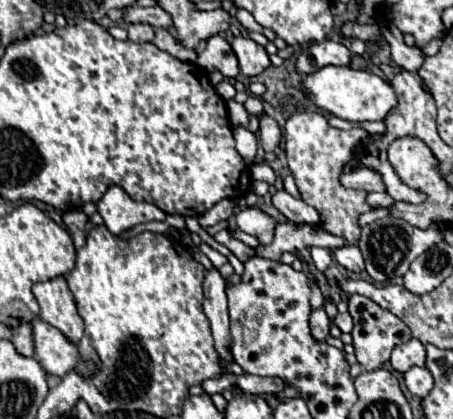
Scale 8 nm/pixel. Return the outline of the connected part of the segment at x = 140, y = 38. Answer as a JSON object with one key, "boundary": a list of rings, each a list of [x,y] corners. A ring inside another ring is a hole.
{"boundary":[[[127,25],[129,41],[133,43],[147,43],[153,39],[153,27],[151,25]]]}

